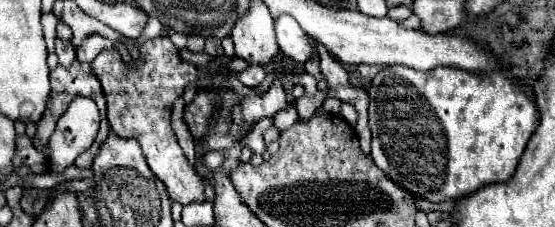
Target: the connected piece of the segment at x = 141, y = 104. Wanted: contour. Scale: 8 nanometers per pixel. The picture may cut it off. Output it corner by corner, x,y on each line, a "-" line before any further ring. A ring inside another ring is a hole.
165,36
143,42
139,46
139,58
143,64
135,66
125,62
117,48
109,48
101,50
93,60
91,70
99,78
107,100
107,120
117,136
135,138
141,144
149,168
167,186
171,200
181,204
203,202
203,182
189,166
171,126
173,102
183,96
187,84
197,80
197,68
181,60
175,44

